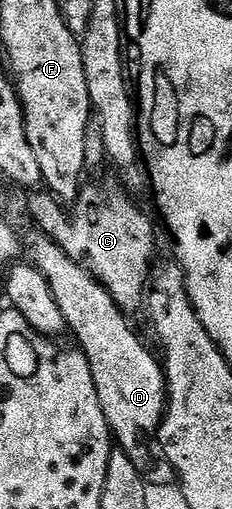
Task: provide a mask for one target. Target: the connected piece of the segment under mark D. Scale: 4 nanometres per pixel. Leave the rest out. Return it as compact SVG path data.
M32 228L28 235L23 235L22 246L28 255L27 261L46 276L50 288L54 292L54 300L58 300L58 308L62 308L62 316L66 316L66 324L70 334L76 337L75 345L86 356L90 364L90 376L94 376L94 388L98 388L98 404L102 404L102 416L106 416L106 424L112 430L115 445L138 468L145 483L154 485L173 485L177 481L176 469L168 462L164 450L160 446L158 431L166 413L166 379L161 359L144 347L144 342L132 331L127 322L125 311L121 310L110 292L88 270L70 260L47 234Z

